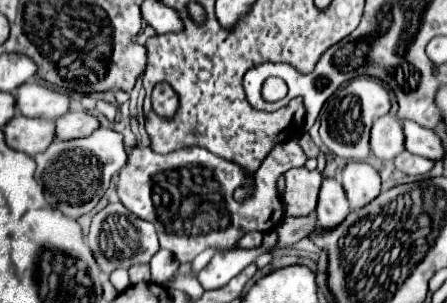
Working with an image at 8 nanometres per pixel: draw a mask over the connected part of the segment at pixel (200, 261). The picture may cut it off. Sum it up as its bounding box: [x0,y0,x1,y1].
[192,249,232,271]

